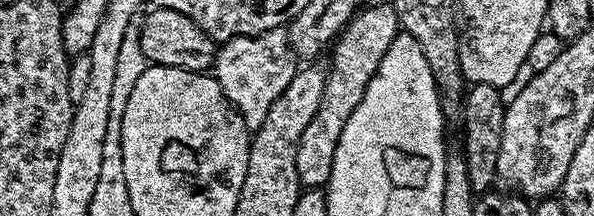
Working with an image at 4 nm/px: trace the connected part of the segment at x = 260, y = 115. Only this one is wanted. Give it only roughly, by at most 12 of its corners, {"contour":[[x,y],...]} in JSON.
{"contour":[[279,26],[231,38],[214,76],[254,132],[294,80]]}

